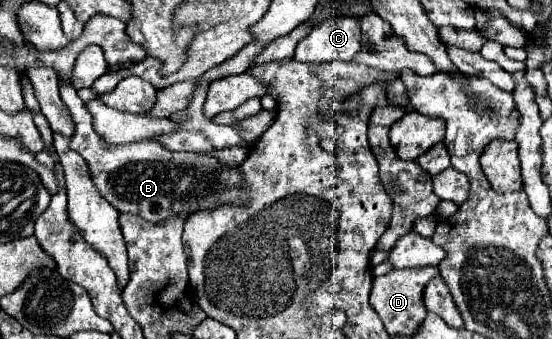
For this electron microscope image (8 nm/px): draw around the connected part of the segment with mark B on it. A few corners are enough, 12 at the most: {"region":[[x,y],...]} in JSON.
{"region":[[70,83],[76,133],[100,195],[160,223],[238,201],[238,167],[150,139],[112,145]]}

